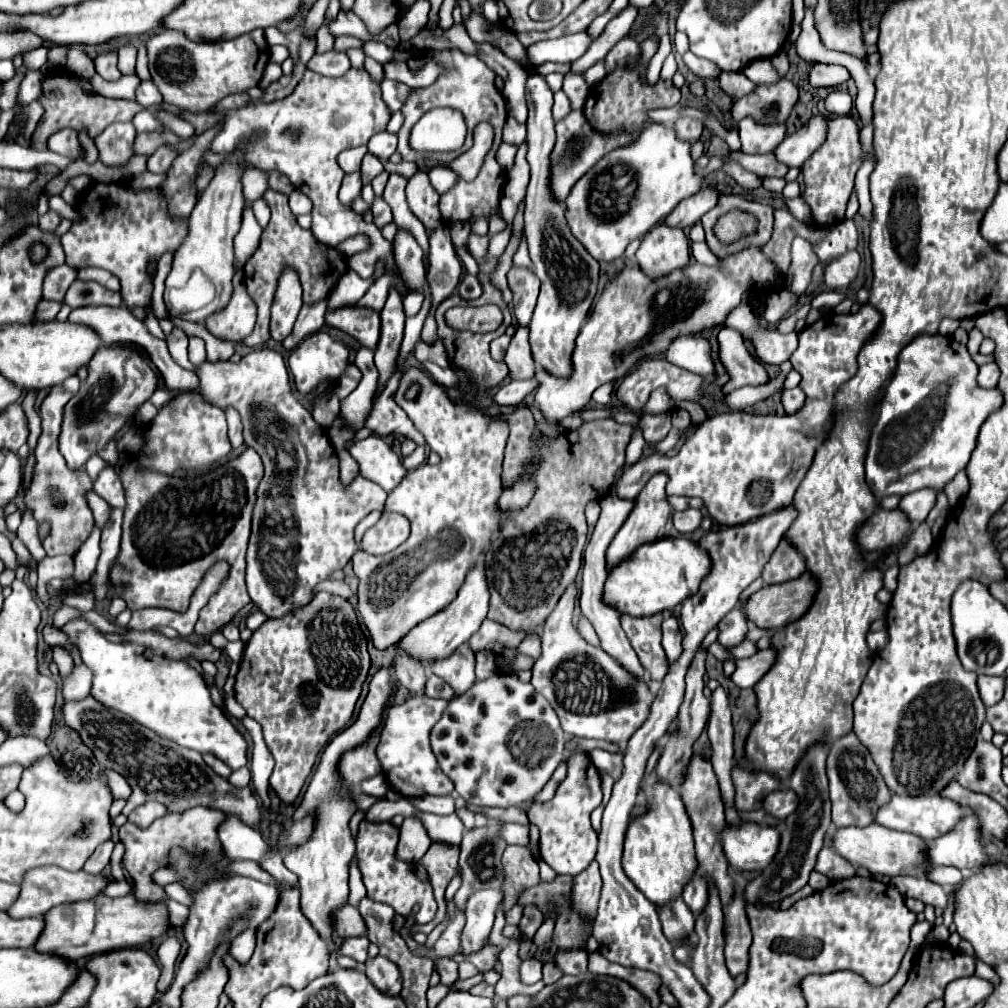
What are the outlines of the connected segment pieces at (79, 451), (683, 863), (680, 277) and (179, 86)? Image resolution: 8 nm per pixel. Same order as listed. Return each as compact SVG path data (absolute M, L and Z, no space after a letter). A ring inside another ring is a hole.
M112 345L112 347L102 347L94 353L94 357L88 363L88 379L80 385L78 393L72 395L72 399L64 405L64 419L62 419L62 429L58 437L58 449L62 457L66 459L68 467L78 471L84 469L86 461L94 455L100 453L106 443L116 439L116 433L126 425L130 417L136 415L138 407L156 391L158 387L158 373L150 367L146 357L130 345Z
M646 785L644 795L648 801L648 813L630 821L626 839L622 869L634 887L650 899L654 905L664 907L678 899L696 871L696 853L692 839L692 825L682 803L682 797L674 789L658 789L658 785Z
M754 245L718 259L716 267L690 259L686 267L658 279L648 277L632 259L624 259L622 271L606 285L592 315L580 329L572 355L574 375L560 379L536 367L534 377L540 381L536 403L540 411L552 425L558 425L570 413L582 411L590 403L594 389L608 381L624 379L642 359L660 357L674 339L722 327L730 311L740 305L744 293L754 289L762 295L780 285L782 279L776 265L762 253L762 247Z
M256 29L242 37L214 43L186 41L182 33L158 33L148 43L150 75L166 101L186 111L208 111L216 107L226 95L246 93L262 79L268 63L268 43L264 31Z

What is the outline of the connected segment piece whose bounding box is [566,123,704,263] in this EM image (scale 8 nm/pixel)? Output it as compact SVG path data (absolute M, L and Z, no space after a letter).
M652 123L634 145L608 153L586 177L578 179L566 197L566 221L594 259L612 263L624 255L630 241L642 239L682 199L698 193L702 185L704 177L692 169L690 143L678 141L674 129Z

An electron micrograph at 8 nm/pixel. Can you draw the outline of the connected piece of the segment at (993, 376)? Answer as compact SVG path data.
M994 363L982 365L980 371L978 371L978 379L976 379L976 381L978 381L978 385L984 387L984 389L996 387L996 383L998 383L998 367L996 367Z

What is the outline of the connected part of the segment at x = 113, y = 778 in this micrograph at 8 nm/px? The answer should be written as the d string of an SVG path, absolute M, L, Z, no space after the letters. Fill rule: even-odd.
M112 770L104 771L104 777L106 777L106 785L112 791L114 799L128 799L130 797L130 785L126 783L124 777L120 777Z

